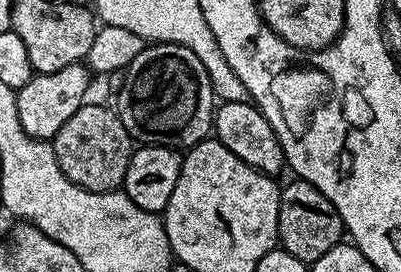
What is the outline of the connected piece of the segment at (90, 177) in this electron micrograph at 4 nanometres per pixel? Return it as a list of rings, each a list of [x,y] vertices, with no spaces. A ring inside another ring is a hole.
[[[93,102],[83,104],[72,118],[68,118],[68,122],[64,122],[64,126],[60,126],[52,143],[62,173],[90,194],[112,192],[123,187],[128,162],[136,147],[117,111]]]

